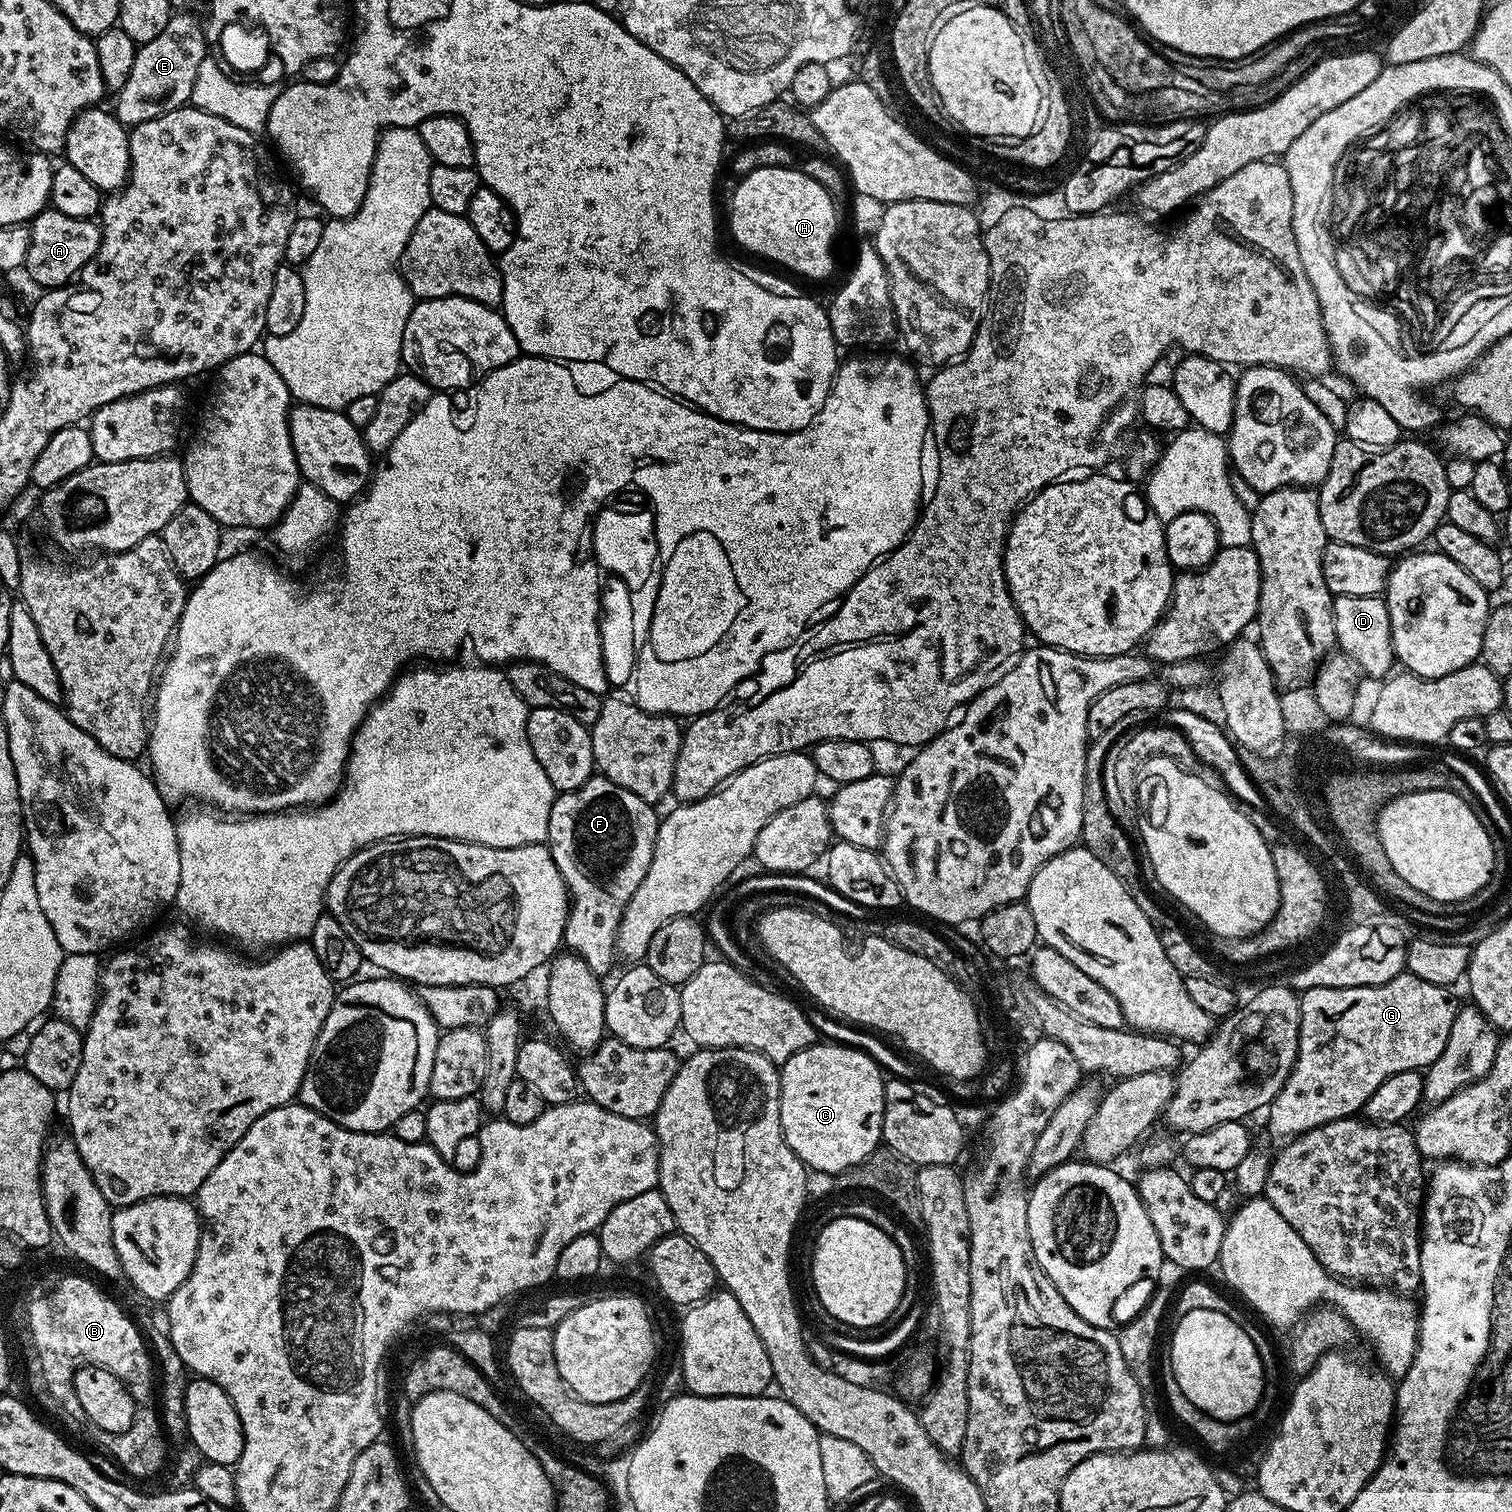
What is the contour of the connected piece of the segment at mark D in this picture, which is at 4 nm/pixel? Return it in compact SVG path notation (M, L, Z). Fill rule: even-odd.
M1337 596L1332 601L1332 609L1339 651L1349 656L1365 677L1387 677L1397 659L1390 634L1390 614L1383 599L1380 596Z

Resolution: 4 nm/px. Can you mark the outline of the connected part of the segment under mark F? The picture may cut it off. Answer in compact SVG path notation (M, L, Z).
M599 774L592 775L585 784L578 786L578 790L559 793L552 804L546 843L554 858L554 866L558 866L566 882L570 897L564 944L567 951L580 956L582 962L586 962L586 966L590 966L590 970L597 974L610 971L612 963L618 960L616 935L622 914L630 898L634 898L634 890L638 890L642 878L646 878L646 870L650 870L650 858L654 858L654 842L661 821L656 811L653 805L638 798L638 794L622 790L622 786Z

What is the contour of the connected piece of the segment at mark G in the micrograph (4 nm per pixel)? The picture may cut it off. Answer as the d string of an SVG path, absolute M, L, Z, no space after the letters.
M1407 970L1390 982L1369 988L1305 988L1300 998L1300 1033L1298 1054L1290 1070L1290 1078L1266 1109L1268 1132L1279 1142L1314 1130L1326 1122L1356 1116L1364 1103L1394 1074L1406 1070L1426 1070L1442 1054L1450 1026L1454 1026L1457 1001L1452 1001L1451 991L1434 982L1422 982Z

